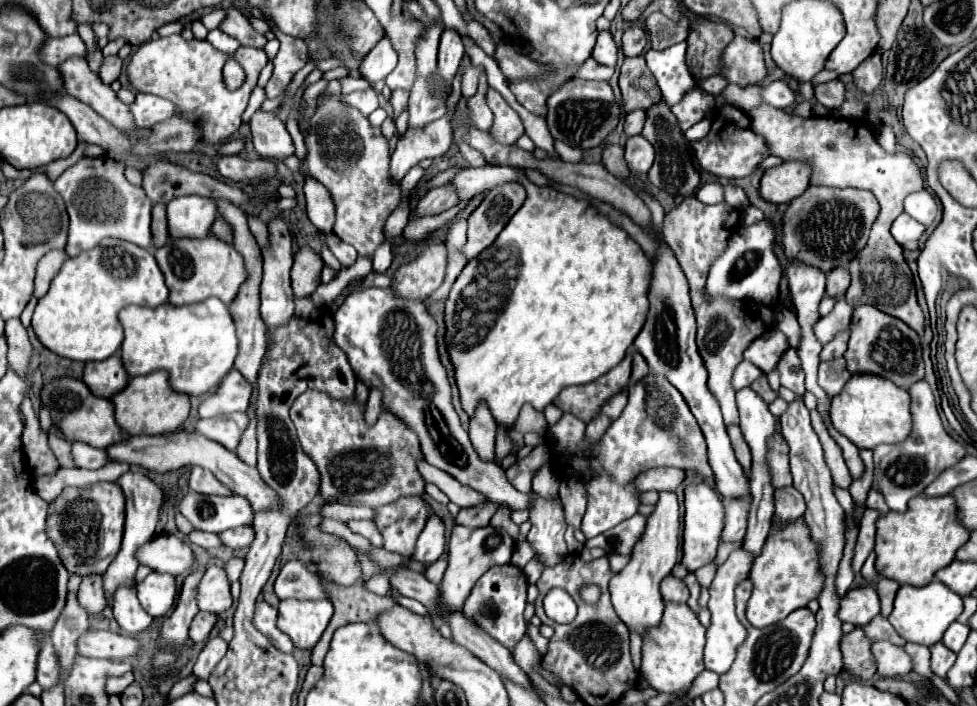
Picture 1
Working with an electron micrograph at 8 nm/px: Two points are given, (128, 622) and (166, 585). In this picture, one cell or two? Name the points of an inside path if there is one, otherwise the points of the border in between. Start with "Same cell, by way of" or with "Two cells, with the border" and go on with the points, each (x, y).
Two cells, with the border (136, 586), (137, 597), (140, 601), (140, 604), (142, 605), (142, 608), (144, 608), (144, 610), (148, 612), (150, 616), (153, 616), (155, 619)

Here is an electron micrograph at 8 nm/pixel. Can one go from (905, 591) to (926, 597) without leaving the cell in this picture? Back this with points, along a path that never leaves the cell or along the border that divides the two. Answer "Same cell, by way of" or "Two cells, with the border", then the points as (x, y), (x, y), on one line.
Same cell, by way of (916, 596)

